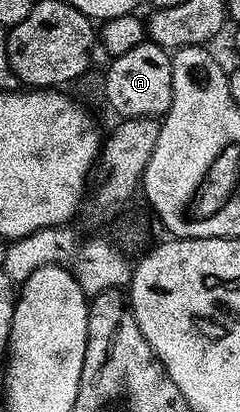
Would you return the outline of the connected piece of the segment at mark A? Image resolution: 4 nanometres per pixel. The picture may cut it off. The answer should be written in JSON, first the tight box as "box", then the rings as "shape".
{"box":[103,39,171,118],"shape":[[[144,39],[133,51],[114,58],[107,69],[107,78],[103,81],[103,93],[111,104],[111,109],[124,117],[162,118],[171,105],[171,53]]]}

